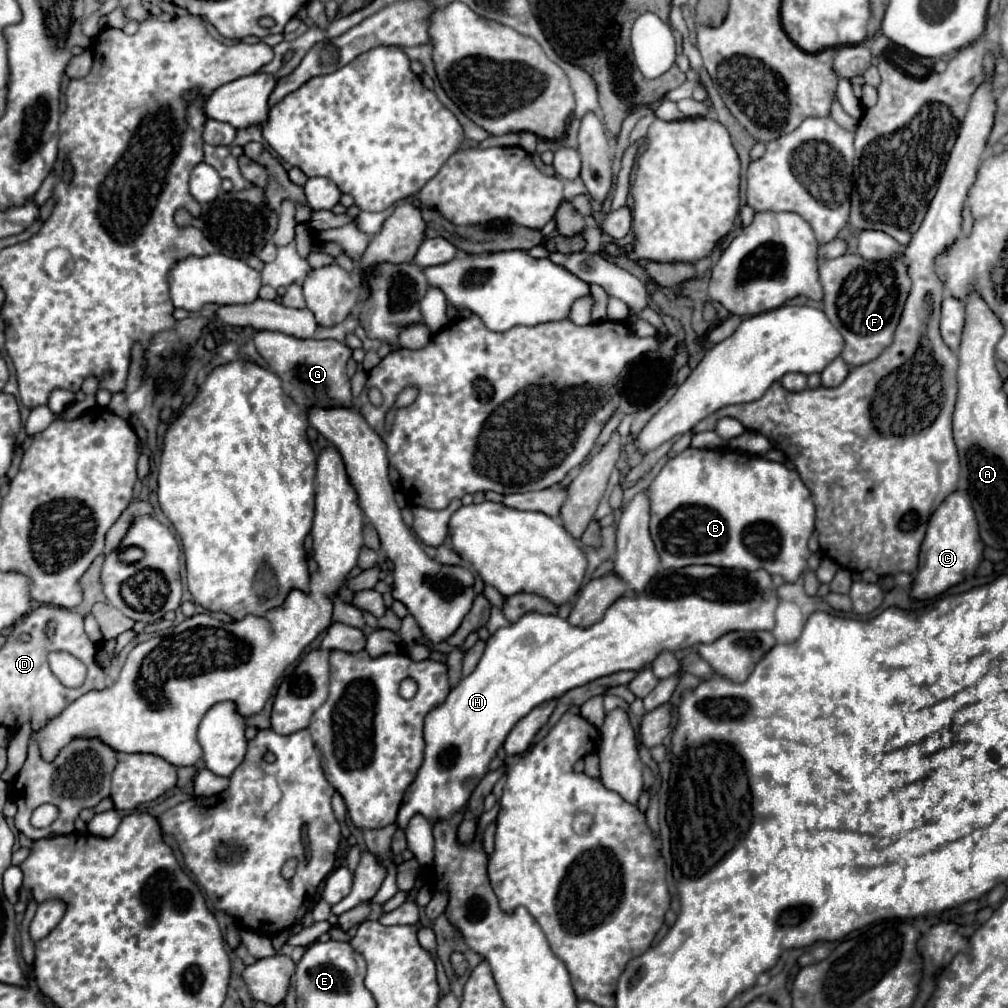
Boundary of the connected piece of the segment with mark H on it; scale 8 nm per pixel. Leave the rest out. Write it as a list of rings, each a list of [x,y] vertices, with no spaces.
[[[685,566],[681,570],[657,572],[641,594],[621,596],[605,610],[603,618],[591,626],[573,626],[569,620],[555,614],[525,614],[515,624],[499,628],[485,642],[477,668],[449,692],[441,706],[427,714],[425,760],[415,782],[405,792],[397,814],[397,826],[405,828],[413,814],[423,814],[429,820],[443,820],[459,812],[469,802],[479,780],[485,776],[489,762],[503,746],[505,736],[539,704],[621,670],[643,670],[653,662],[653,658],[657,658],[657,654],[663,652],[679,652],[695,648],[697,644],[709,644],[735,630],[771,630],[775,624],[777,604],[777,592],[773,590],[771,576],[765,570],[743,572],[715,566]]]

